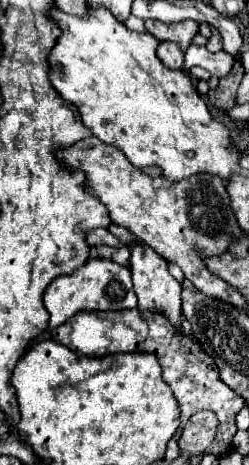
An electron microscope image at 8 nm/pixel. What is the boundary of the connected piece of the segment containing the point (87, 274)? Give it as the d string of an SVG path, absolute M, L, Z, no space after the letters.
M91 258L85 266L75 270L73 274L67 276L57 276L45 290L43 296L45 308L51 314L47 330L55 330L69 318L73 318L77 312L83 310L125 310L125 308L135 308L137 306L137 296L133 292L131 284L131 272L127 266L119 266L113 260L103 260L103 258Z

